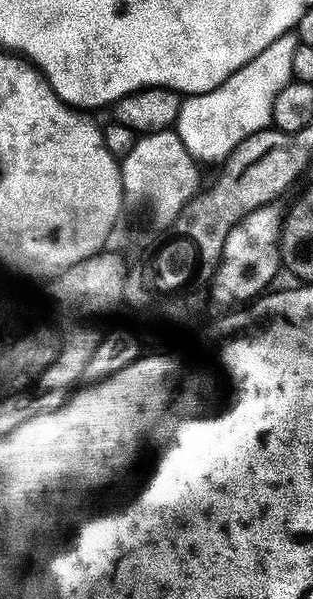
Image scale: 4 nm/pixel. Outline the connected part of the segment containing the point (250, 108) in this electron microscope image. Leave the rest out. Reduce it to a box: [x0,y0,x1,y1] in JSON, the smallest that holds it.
[174,33,297,165]

